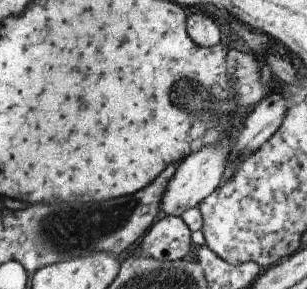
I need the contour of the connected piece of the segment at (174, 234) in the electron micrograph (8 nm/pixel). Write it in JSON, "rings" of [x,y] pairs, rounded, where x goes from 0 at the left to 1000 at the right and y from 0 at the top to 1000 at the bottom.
{"rings":[[[541,744],[479,796],[450,869],[521,903],[606,896],[622,865],[622,806],[590,751]]]}

